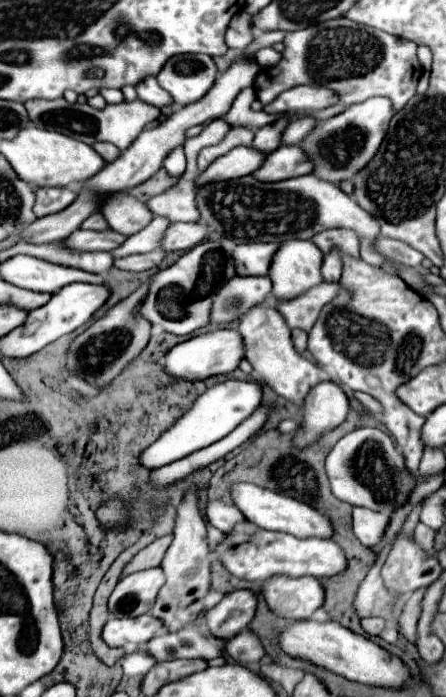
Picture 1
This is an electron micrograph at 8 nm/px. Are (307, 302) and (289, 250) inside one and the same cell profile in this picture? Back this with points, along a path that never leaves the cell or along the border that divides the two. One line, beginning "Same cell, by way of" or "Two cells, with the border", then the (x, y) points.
Two cells, with the border (274, 303), (295, 299), (308, 291), (308, 289), (312, 289), (312, 287), (316, 287), (316, 285), (320, 285), (324, 281)

